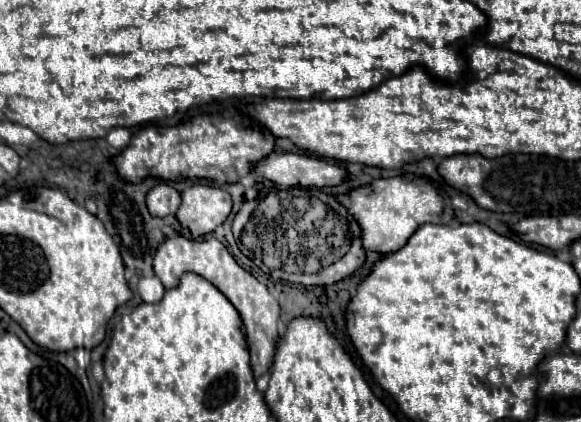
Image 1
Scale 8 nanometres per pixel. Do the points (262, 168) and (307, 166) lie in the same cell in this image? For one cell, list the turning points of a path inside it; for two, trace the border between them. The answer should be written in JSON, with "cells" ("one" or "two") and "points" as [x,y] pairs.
{"cells":"one","points":[[293,166]]}

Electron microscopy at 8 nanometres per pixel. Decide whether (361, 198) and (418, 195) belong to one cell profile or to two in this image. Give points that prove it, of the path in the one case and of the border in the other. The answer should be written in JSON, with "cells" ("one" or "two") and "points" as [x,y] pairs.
{"cells":"one","points":[[389,197]]}

